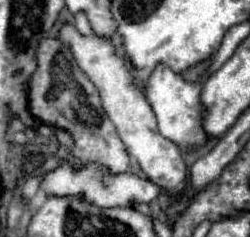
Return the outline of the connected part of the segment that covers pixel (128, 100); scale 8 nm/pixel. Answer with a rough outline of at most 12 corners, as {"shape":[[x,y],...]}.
{"shape":[[71,24],[57,40],[97,86],[145,176],[181,194],[187,166],[159,134],[133,70],[107,36]]}

